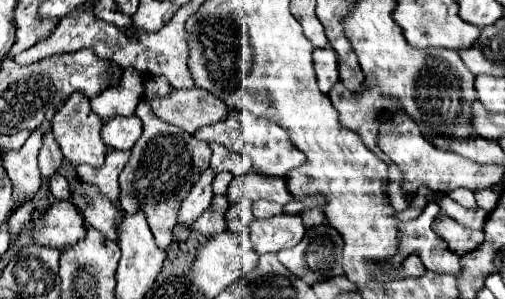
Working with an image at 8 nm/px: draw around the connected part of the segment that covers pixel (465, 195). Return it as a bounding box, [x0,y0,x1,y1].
[447,188,477,208]

